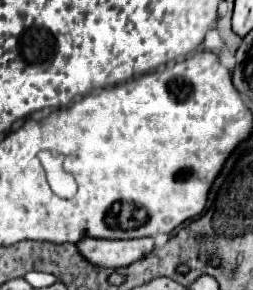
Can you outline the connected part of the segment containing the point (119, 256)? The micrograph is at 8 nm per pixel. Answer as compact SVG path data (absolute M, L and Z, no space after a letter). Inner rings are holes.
M81 238L77 242L79 254L83 254L93 266L119 270L145 258L155 248L153 238L139 240L105 240L105 238Z

